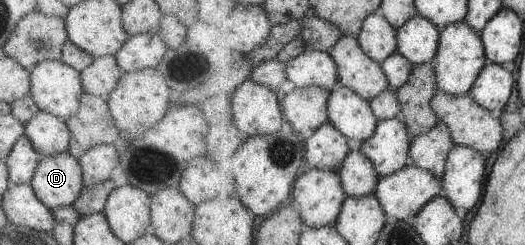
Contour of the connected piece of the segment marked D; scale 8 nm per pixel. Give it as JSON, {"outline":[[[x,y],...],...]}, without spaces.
{"outline":[[[68,152],[43,157],[28,184],[36,199],[49,210],[66,207],[82,189],[81,167]]]}

